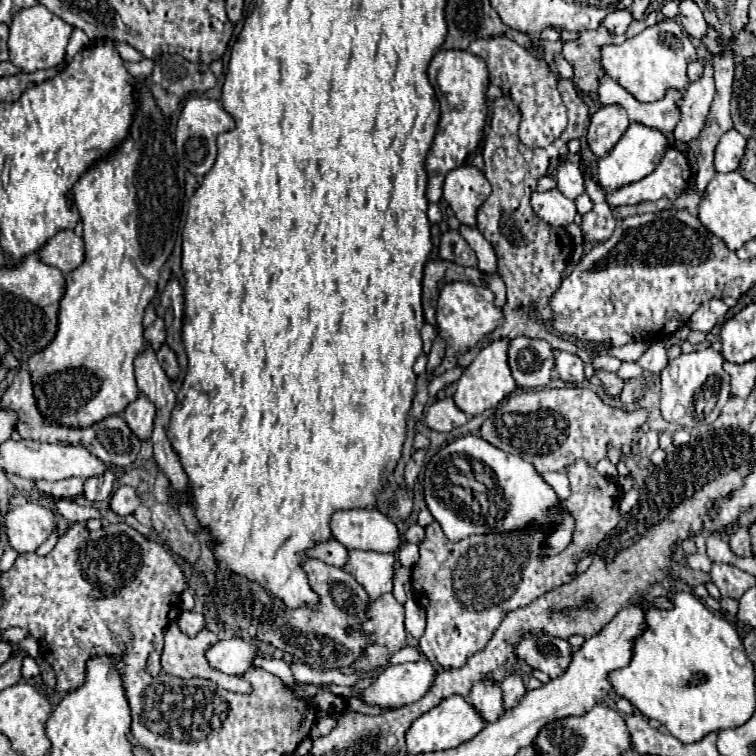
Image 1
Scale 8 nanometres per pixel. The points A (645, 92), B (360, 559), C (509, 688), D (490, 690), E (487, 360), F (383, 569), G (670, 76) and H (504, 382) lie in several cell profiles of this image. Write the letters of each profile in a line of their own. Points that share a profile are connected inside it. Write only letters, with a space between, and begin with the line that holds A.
A G
B F
C
D
E H

